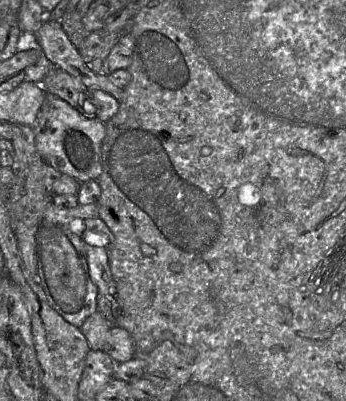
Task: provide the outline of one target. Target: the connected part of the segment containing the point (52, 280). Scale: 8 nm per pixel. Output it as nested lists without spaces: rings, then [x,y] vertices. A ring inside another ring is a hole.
[[[50,201],[36,232],[37,276],[50,306],[68,323],[80,328],[97,311],[98,289],[93,283],[83,240],[89,219],[98,216],[96,203],[60,208]]]

